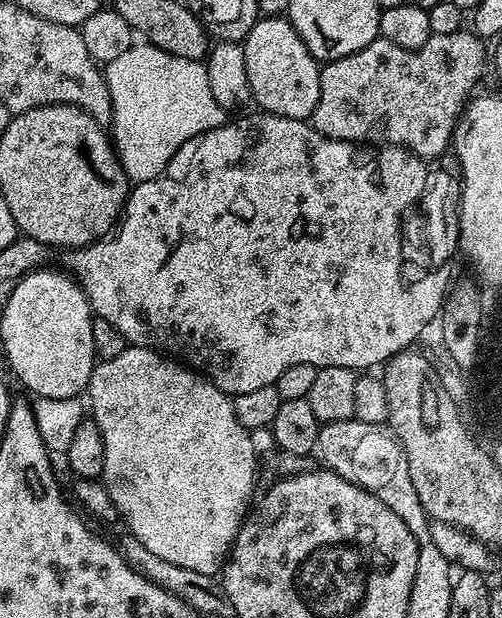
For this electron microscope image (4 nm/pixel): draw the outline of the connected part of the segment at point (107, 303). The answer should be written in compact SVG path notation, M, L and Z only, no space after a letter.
M256 114L257 116L245 116L242 120L230 119L228 122L221 124L215 130L207 130L203 134L199 134L195 138L191 138L187 142L183 142L183 146L179 146L179 150L175 154L175 158L171 158L171 162L165 168L164 176L156 176L142 184L133 184L129 199L125 202L123 215L120 217L119 223L116 225L115 231L108 238L102 238L93 244L88 244L85 248L71 248L60 253L60 267L68 272L70 276L76 280L77 285L85 290L85 296L89 300L89 304L93 308L93 315L96 319L111 322L111 326L115 326L119 330L119 334L123 334L123 338L130 345L139 348L151 348L170 358L176 358L178 361L184 362L188 367L201 373L205 379L209 380L219 390L223 390L231 398L239 394L248 394L251 390L260 390L263 386L271 386L276 384L278 378L283 374L283 370L287 370L291 366L299 366L300 364L309 364L315 369L326 368L327 366L343 366L354 370L373 370L376 366L384 365L385 361L390 360L395 354L412 349L413 344L421 336L421 331L428 326L429 323L438 319L439 313L447 299L447 293L450 291L451 283L449 279L455 276L455 266L431 266L431 276L425 276L425 280L419 280L421 284L415 288L399 288L399 284L395 282L395 278L391 274L381 274L379 272L379 216L383 218L383 214L387 216L395 216L399 210L403 210L403 206L407 202L411 202L421 186L423 186L423 166L426 161L422 157L410 152L407 148L399 148L396 146L385 146L378 151L376 147L366 146L363 144L352 144L346 140L336 140L335 138L327 138L319 129L314 128L312 123L303 120L292 120L291 118L283 118L282 116L270 116L268 114Z

